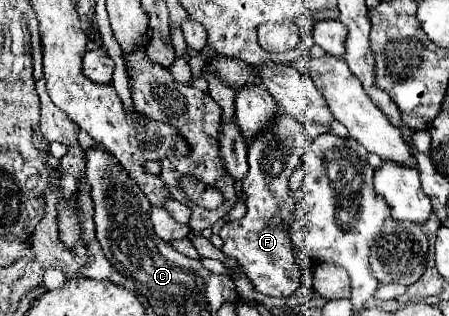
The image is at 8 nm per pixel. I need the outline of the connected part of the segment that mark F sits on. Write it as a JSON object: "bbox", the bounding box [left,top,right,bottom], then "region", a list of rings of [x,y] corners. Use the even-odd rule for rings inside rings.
{"bbox":[219,111,311,297],"region":[[[279,111],[273,129],[255,137],[249,145],[249,173],[243,179],[243,191],[247,195],[247,213],[243,219],[231,221],[219,231],[223,240],[221,251],[227,259],[235,259],[239,265],[237,269],[227,267],[229,275],[247,277],[263,295],[291,297],[301,285],[303,273],[299,263],[295,263],[293,243],[289,239],[289,225],[297,207],[289,189],[289,177],[293,175],[309,145],[311,139],[305,135],[305,129]]]}

